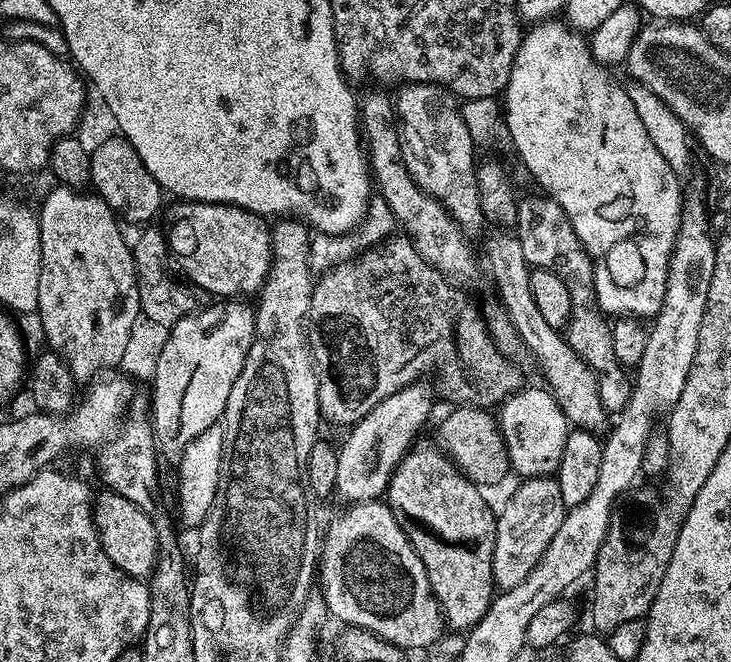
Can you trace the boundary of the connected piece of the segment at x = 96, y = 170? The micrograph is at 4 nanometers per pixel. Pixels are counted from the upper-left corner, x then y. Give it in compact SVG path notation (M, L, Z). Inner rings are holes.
M117 134L106 139L98 149L91 153L90 184L96 195L102 197L121 221L129 220L132 224L144 224L160 212L160 203L166 200L165 193L154 182L150 170L142 166L138 150L130 142Z

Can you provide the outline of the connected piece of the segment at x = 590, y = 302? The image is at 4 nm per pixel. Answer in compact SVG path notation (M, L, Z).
M547 194L540 196L528 196L517 203L518 218L516 219L515 233L520 239L522 254L526 262L532 268L547 268L549 272L558 274L562 282L566 282L566 290L570 290L570 302L572 311L568 313L568 323L566 325L566 339L568 345L588 363L588 369L596 376L598 382L598 394L604 407L605 413L618 414L626 406L626 402L632 393L629 373L620 364L618 357L614 354L614 338L612 337L612 324L609 317L600 311L596 304L596 291L592 285L592 260L588 257L588 251L582 246L578 234L574 234L574 226L570 224L570 218L566 218L566 210L558 206L558 202Z

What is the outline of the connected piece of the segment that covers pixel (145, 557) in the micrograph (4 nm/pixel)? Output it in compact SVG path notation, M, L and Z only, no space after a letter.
M101 491L95 497L92 506L92 517L96 523L96 533L102 542L102 550L118 570L128 576L137 578L151 577L156 570L156 559L160 553L158 534L152 519L145 514L130 498L122 498L122 494Z

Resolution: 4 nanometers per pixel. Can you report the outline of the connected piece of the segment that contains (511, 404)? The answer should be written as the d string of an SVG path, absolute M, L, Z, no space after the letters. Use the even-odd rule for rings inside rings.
M547 387L513 391L499 405L498 423L508 451L508 463L511 471L517 472L517 477L550 476L555 473L562 462L562 450L566 446L570 425Z

